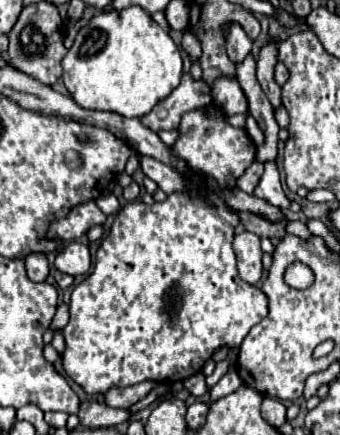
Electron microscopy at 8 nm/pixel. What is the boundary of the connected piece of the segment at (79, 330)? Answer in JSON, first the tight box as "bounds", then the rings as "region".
{"bounds":[63,194,269,394],"region":[[[169,194],[165,202],[161,204],[145,204],[141,200],[137,202],[129,202],[125,208],[119,210],[111,230],[107,232],[107,236],[101,242],[101,248],[97,250],[95,256],[95,268],[93,272],[75,286],[75,290],[71,292],[71,320],[69,324],[63,328],[63,336],[65,336],[65,344],[67,350],[63,352],[63,368],[65,372],[89,394],[105,394],[111,386],[131,386],[131,384],[139,384],[139,382],[147,382],[147,380],[155,380],[155,382],[183,382],[189,376],[201,372],[203,364],[213,356],[215,350],[219,350],[221,346],[239,346],[243,342],[243,338],[249,334],[249,330],[259,324],[269,310],[269,302],[267,296],[263,294],[261,288],[251,286],[247,282],[243,282],[237,274],[235,268],[235,254],[231,248],[233,242],[233,230],[237,226],[237,216],[223,204],[223,200],[217,194],[207,194],[201,202],[199,196],[191,196],[191,194]]]}

